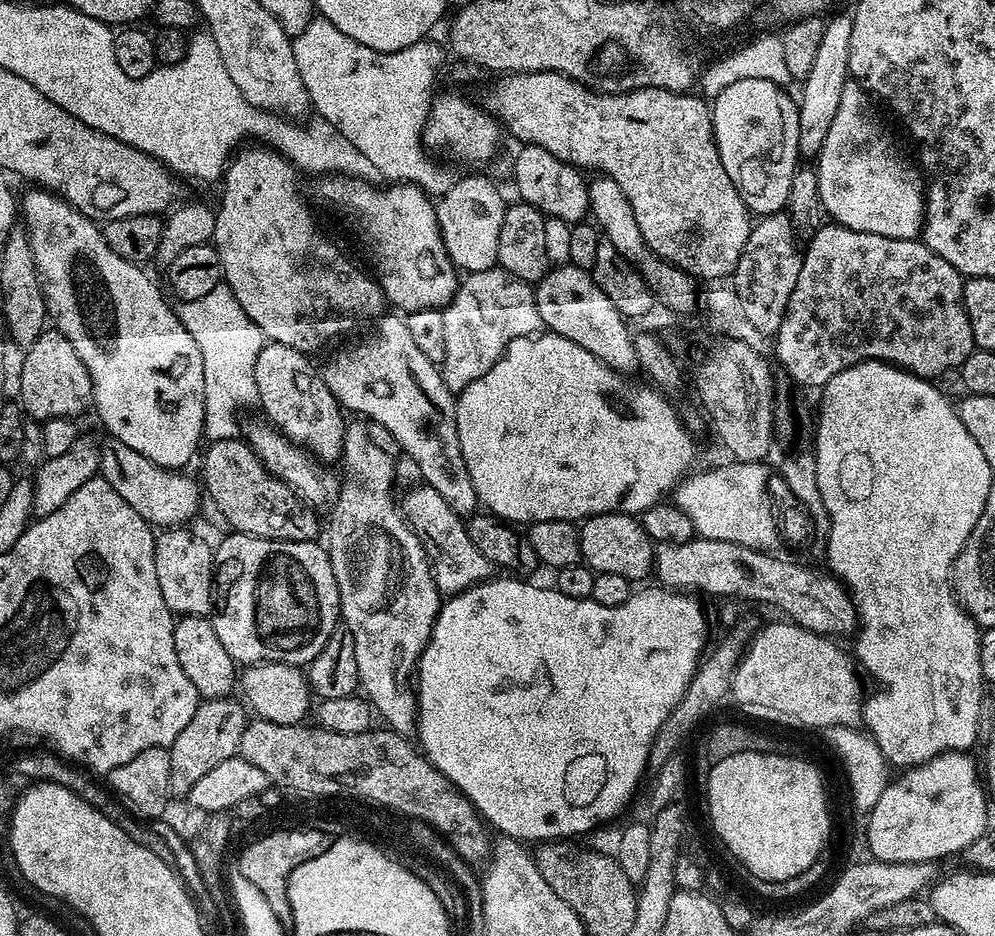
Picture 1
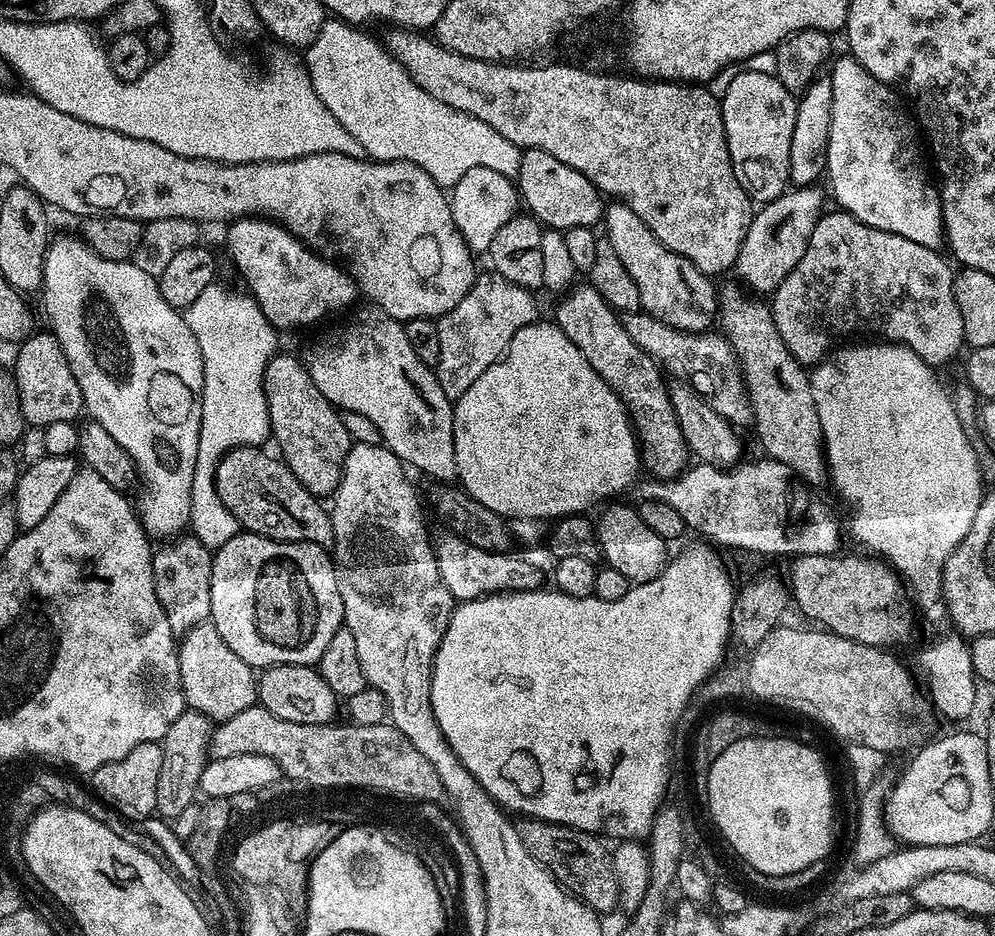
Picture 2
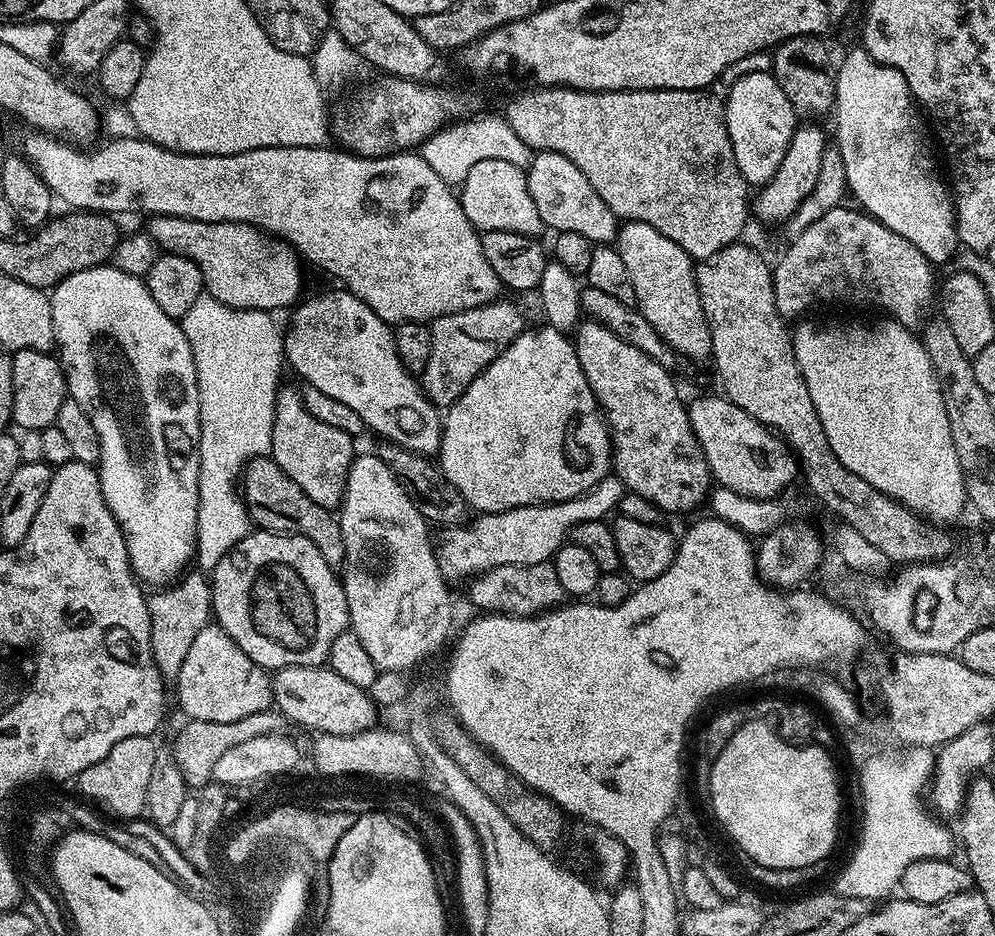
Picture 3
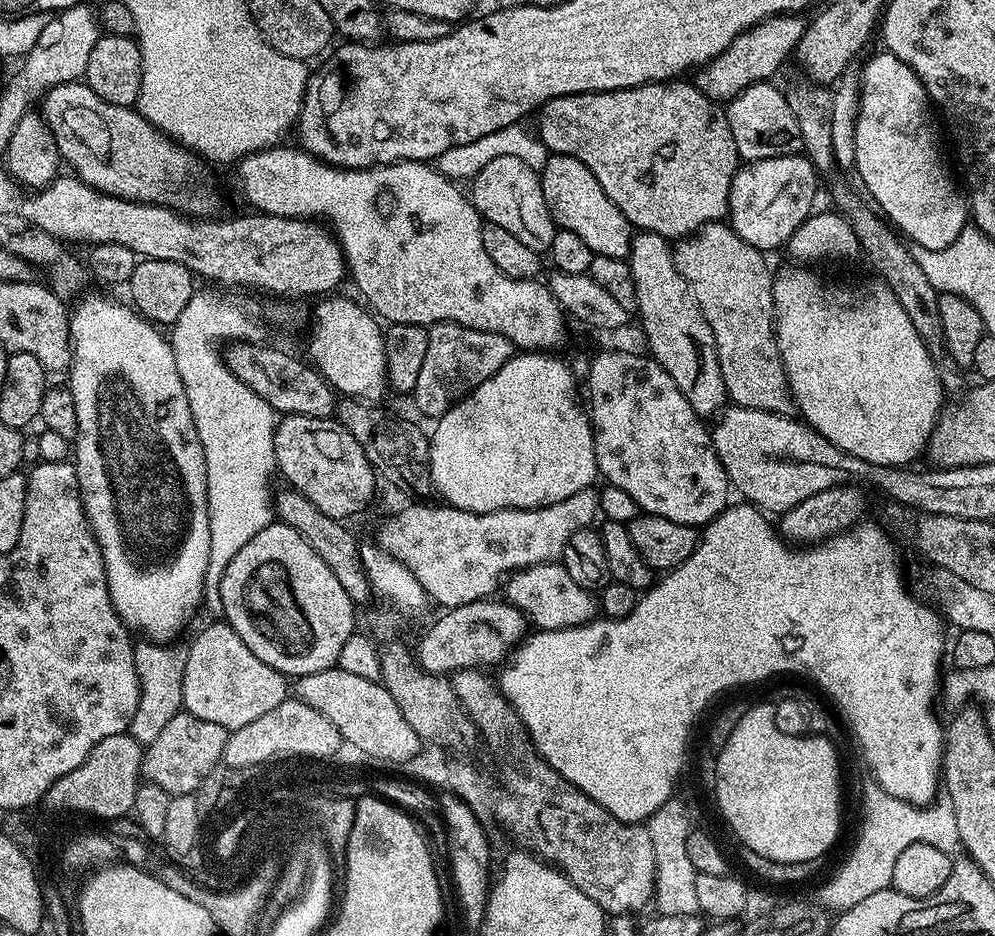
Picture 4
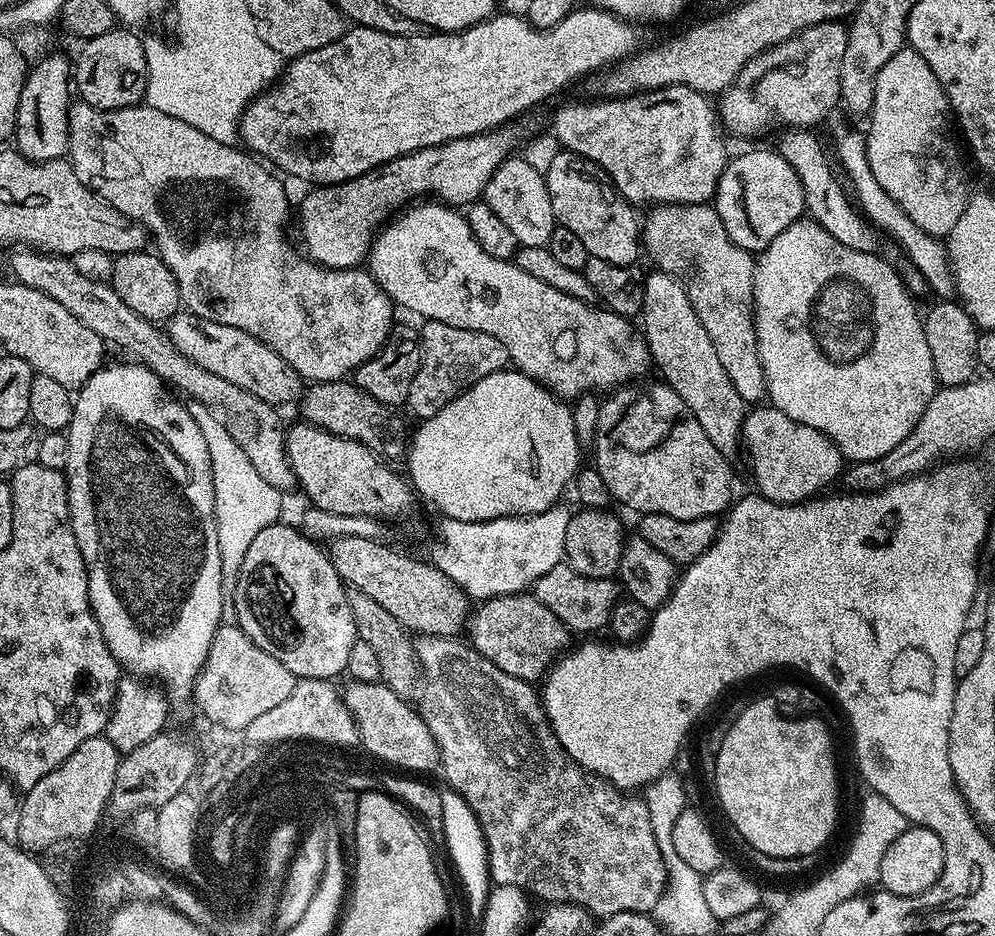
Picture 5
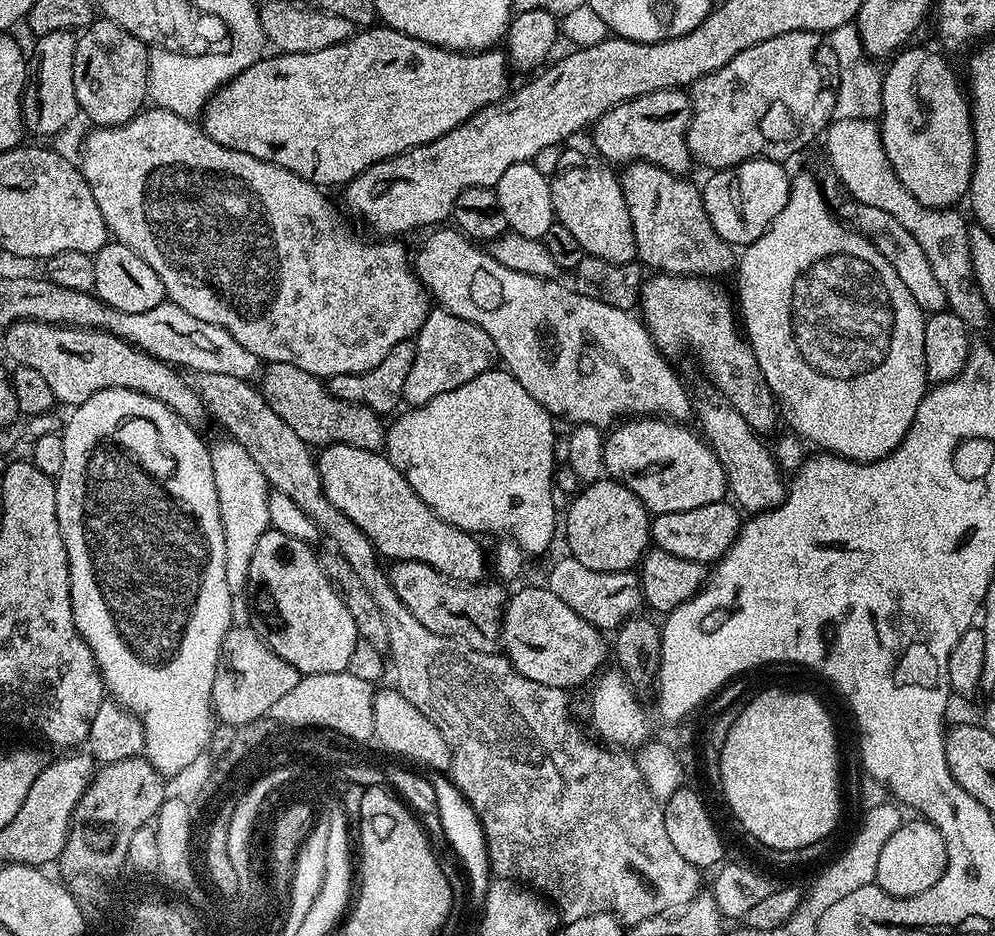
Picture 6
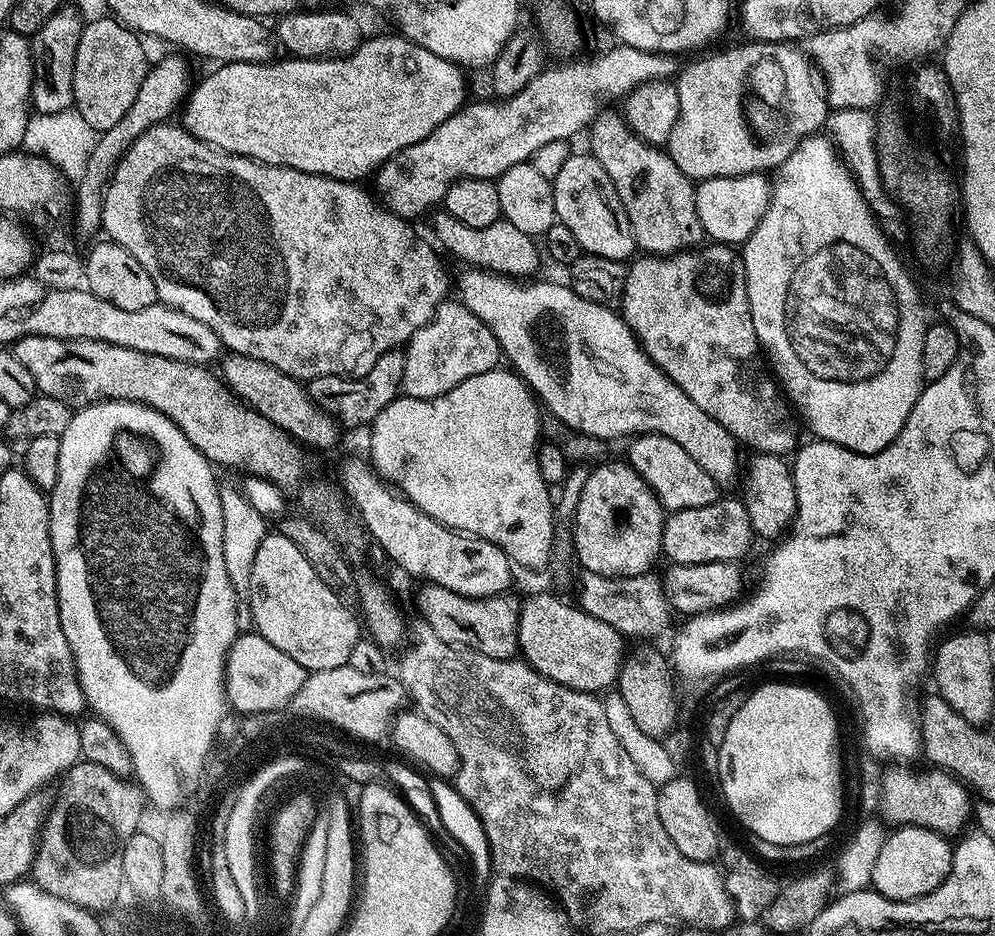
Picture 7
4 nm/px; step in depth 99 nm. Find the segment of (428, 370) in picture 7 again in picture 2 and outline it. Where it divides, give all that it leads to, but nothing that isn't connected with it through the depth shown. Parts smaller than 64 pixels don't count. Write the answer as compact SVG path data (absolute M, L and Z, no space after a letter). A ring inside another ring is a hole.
M485 270L477 275L466 298L436 320L439 353L434 371L448 400L460 400L462 394L507 353L514 334L518 334L522 326L537 323L536 300L532 296L535 295L529 289L514 286L514 282L502 278L502 274Z

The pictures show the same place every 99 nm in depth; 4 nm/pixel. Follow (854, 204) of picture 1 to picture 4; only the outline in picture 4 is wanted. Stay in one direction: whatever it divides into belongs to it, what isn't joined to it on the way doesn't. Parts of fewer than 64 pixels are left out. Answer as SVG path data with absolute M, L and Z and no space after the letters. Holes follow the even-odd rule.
M880 50L877 56L872 56L865 62L864 72L859 73L859 79L860 109L854 133L855 175L866 186L868 193L876 199L876 207L881 213L915 247L935 252L946 250L946 246L950 246L950 242L954 242L958 234L962 234L962 230L969 227L970 205L967 195L962 191L958 180L956 185L956 180L952 177L943 154L940 153L940 136L932 125L934 108L918 74L914 74L914 70L910 70L910 66L902 62L902 58Z

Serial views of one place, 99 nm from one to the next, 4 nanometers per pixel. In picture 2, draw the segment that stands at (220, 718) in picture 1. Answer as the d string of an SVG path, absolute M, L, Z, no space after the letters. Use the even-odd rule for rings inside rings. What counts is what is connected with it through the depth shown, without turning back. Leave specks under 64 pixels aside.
M185 710L166 730L162 741L162 775L158 778L158 802L156 812L165 821L173 822L197 799L202 770L210 756L206 749L211 745L214 735L213 721L201 712Z

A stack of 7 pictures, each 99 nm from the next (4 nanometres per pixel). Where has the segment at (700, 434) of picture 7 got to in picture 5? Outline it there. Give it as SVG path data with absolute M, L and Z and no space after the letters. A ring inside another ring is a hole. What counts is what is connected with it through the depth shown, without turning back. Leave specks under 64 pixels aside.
M416 202L393 215L372 241L366 268L393 305L401 304L424 320L446 322L446 326L458 326L458 330L478 330L498 338L506 346L515 371L524 372L565 401L575 401L583 392L604 394L617 386L639 381L653 367L648 344L637 329L636 332L632 329L633 321L629 317L562 294L562 290L554 290L554 286L546 286L546 282L538 282L538 278L526 274L512 260L499 260L486 254L470 231L467 215L455 207L439 202Z

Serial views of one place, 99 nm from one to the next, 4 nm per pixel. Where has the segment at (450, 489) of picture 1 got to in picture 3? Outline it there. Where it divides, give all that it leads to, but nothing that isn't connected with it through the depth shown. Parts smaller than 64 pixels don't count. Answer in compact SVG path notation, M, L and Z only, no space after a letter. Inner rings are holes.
M339 291L324 292L295 305L292 325L283 333L287 367L308 380L304 381L307 387L322 390L322 394L352 407L365 429L373 428L387 443L435 457L444 433L441 409L430 402L421 381L402 366L394 346L396 333L390 325L362 298Z

